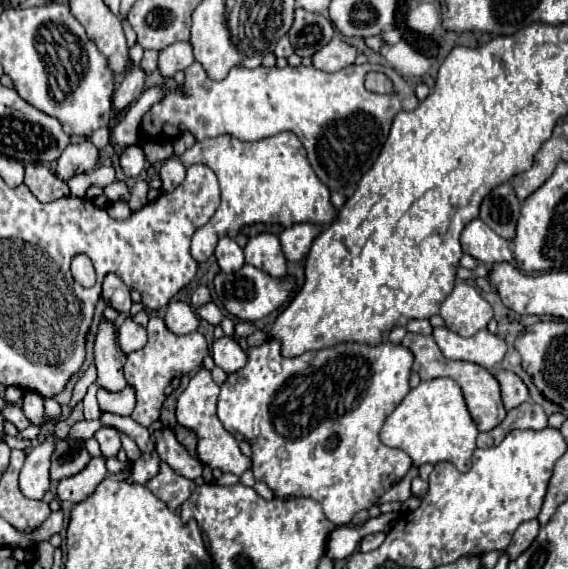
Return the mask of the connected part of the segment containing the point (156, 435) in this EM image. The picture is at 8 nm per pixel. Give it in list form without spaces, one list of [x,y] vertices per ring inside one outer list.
[[[156,421],[148,427],[148,431],[150,431],[150,439],[156,445],[160,459],[164,463],[168,463],[178,475],[182,475],[186,479],[196,479],[202,475],[202,463],[198,459],[194,459],[186,451],[186,447],[176,441],[174,433],[166,425]]]

